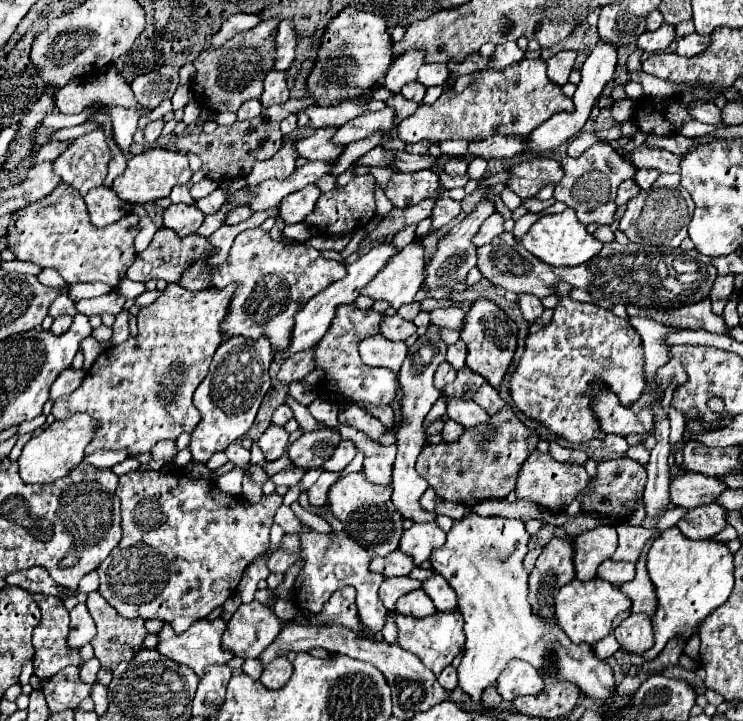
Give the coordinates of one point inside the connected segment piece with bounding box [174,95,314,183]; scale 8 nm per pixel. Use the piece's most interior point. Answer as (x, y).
(230, 152)

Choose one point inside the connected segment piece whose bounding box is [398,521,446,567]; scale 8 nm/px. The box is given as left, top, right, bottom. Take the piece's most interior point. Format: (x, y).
(418, 541)

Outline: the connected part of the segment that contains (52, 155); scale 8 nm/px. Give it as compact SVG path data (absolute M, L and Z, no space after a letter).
M66 139L66 141L50 141L48 145L44 145L38 155L36 155L36 163L42 163L42 161L50 161L50 159L56 159L64 153L64 149L72 143L74 139Z

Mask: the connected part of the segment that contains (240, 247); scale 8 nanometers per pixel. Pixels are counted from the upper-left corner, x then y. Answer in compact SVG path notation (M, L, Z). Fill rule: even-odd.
M260 227L242 231L222 265L210 265L206 261L206 267L210 273L210 289L224 289L230 283L238 285L232 295L232 303L228 305L228 319L220 323L224 339L236 335L258 339L264 335L268 337L274 353L280 347L288 347L288 335L292 335L292 319L296 311L300 311L310 297L346 275L344 265L324 259L320 251L302 243L282 245Z

